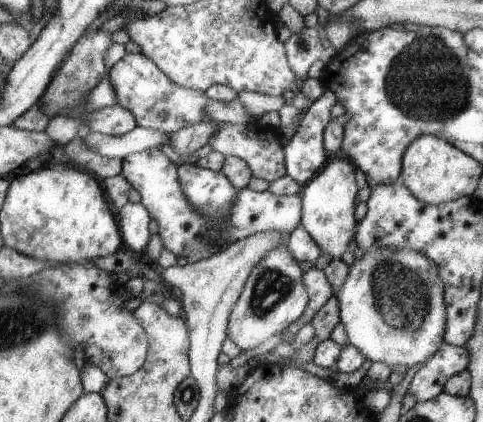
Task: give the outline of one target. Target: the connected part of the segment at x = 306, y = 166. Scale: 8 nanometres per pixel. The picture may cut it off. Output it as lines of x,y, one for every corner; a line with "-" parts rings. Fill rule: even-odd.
324,89
324,93
307,110
306,117
302,120
299,132
283,148
285,151
285,172
295,182
305,185
328,162
328,153
325,148
325,127
332,119
331,110
337,104
337,97
333,91

